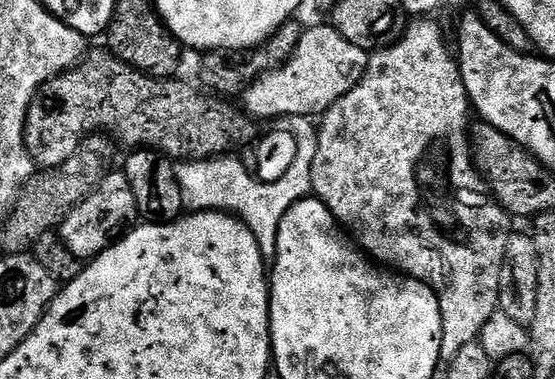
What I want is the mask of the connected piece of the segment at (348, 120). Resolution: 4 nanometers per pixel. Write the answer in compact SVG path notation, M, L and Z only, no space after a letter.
M430 16L419 17L401 31L393 44L375 49L356 85L321 115L322 127L310 162L310 186L313 197L330 209L334 221L375 263L416 282L425 282L441 301L442 318L450 318L450 314L463 314L462 302L466 298L462 298L462 290L466 286L478 290L480 279L473 271L474 262L466 258L466 250L438 234L436 222L442 222L442 218L427 201L427 191L422 191L418 165L427 157L422 151L427 131L465 126L471 121L472 107L455 55L451 47L446 47L446 38L434 20Z

